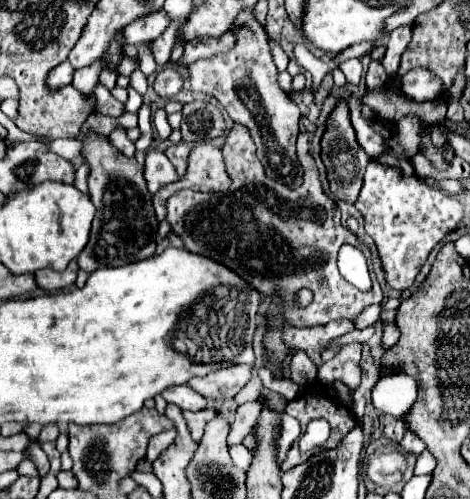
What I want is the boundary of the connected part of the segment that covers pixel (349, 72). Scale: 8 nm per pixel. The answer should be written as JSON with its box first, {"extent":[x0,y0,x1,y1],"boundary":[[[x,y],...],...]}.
{"extent":[338,58,362,84],"boundary":[[[358,58],[342,62],[338,68],[344,72],[344,76],[350,84],[358,84],[362,80],[362,62]]]}

